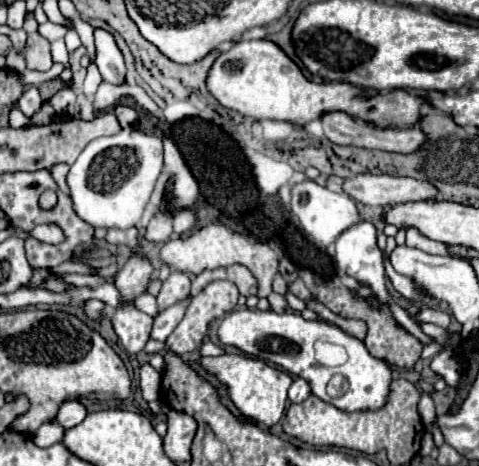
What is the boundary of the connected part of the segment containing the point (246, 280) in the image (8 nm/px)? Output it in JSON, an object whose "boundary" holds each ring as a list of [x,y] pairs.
{"boundary":[[[234,264],[234,266],[228,266],[228,268],[220,268],[220,270],[212,270],[208,274],[210,274],[210,282],[222,278],[222,280],[234,282],[240,290],[252,290],[252,296],[256,296],[256,292],[258,292],[256,278],[248,272],[248,268],[244,268],[240,264]]]}

